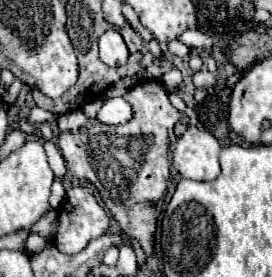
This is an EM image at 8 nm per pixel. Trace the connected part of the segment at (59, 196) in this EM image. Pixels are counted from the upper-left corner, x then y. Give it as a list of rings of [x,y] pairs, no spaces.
[[[60,180],[53,182],[51,187],[51,193],[49,198],[49,204],[54,209],[61,208],[61,205],[65,201],[66,192],[65,188]]]

